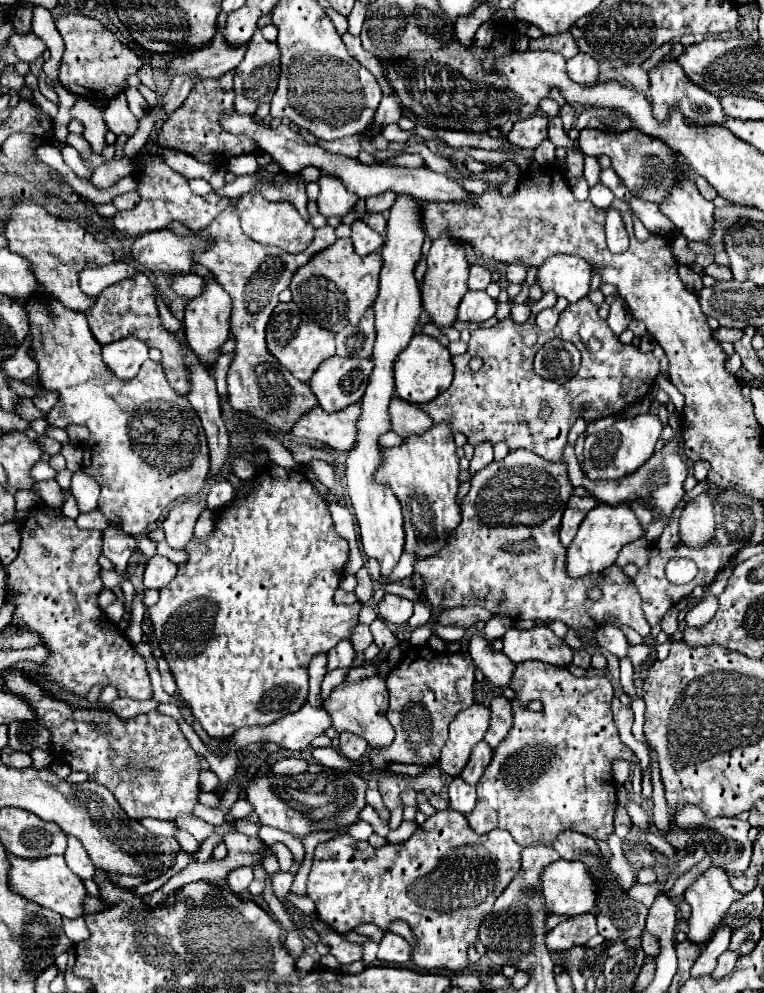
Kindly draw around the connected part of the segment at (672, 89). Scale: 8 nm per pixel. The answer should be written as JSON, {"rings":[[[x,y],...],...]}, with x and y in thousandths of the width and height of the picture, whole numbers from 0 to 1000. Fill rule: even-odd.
{"rings":[[[884,58],[868,60],[855,70],[849,70],[849,83],[852,83],[852,87],[847,91],[847,97],[855,103],[855,115],[857,115],[857,119],[865,121],[865,123],[873,119],[876,109],[891,109],[894,117],[902,117],[902,121],[907,125],[941,125],[949,119],[949,113],[946,113],[946,109],[941,105],[941,99],[933,97],[931,93],[920,91],[918,87],[907,85],[897,77],[897,70],[886,64]]]}

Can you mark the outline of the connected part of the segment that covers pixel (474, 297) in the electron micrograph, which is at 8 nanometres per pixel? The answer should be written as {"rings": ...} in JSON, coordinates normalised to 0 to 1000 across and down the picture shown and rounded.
{"rings":[[[611,292],[606,298],[598,320],[606,324],[635,324],[648,318],[651,304],[635,292]]]}

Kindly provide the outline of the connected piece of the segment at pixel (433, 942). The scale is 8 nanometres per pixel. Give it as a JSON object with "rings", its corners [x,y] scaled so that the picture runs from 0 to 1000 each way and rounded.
{"rings":[[[580,816],[559,824],[530,850],[486,854],[483,848],[467,848],[452,838],[418,850],[402,886],[402,902],[412,908],[415,926],[425,928],[441,941],[457,941],[478,928],[488,928],[501,939],[509,939],[509,933],[517,926],[530,926],[543,943],[538,969],[546,975],[559,979],[588,977],[590,981],[606,981],[614,977],[611,957],[624,951],[630,928],[645,916],[645,908],[671,886],[677,874],[682,874],[682,852],[666,842],[666,838],[645,836],[627,842],[614,834],[606,820]]]}

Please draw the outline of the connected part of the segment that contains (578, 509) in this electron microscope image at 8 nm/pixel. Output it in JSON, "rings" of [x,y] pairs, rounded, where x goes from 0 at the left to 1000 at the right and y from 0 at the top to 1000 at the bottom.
{"rings":[[[747,499],[745,502],[745,506],[742,506],[742,510],[740,510],[740,516],[737,516],[737,524],[734,524],[734,548],[737,550],[745,550],[745,546],[753,542],[753,538],[755,538],[755,532],[758,532],[758,528],[763,526],[763,522],[768,520],[768,516],[774,514],[774,512],[779,512],[779,510],[784,510],[784,504],[781,502],[776,502],[776,499],[768,499],[768,502],[763,502],[763,499]]]}

